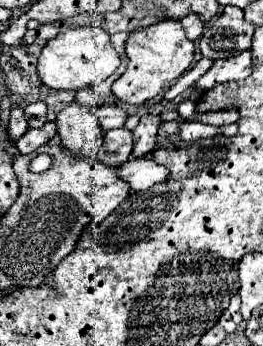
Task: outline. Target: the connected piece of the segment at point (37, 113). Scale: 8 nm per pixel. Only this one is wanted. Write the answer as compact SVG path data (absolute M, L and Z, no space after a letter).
M37 100L25 108L25 114L31 128L41 128L47 122L47 104L43 100Z

